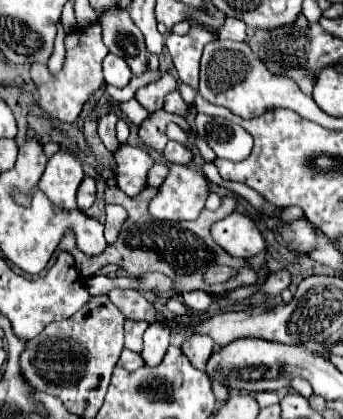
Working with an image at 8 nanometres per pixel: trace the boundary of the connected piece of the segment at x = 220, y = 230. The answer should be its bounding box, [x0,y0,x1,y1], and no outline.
[211,212,265,258]

